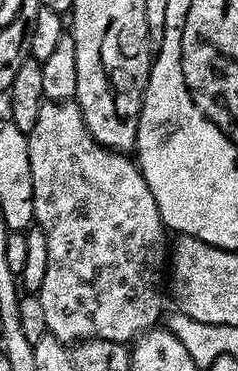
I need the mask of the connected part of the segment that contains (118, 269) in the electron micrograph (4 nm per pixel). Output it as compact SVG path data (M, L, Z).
M43 102L40 109L40 117L36 117L36 125L32 125L32 129L27 134L26 140L28 141L28 158L32 171L32 203L35 206L34 223L44 233L44 241L48 241L48 273L44 273L44 285L40 285L40 289L37 291L37 297L40 301L40 305L44 308L44 321L46 322L46 330L49 334L55 335L61 343L70 345L75 341L88 338L103 338L107 341L116 341L120 343L129 344L131 341L138 338L139 335L143 335L144 332L149 331L151 327L155 326L159 322L158 319L162 315L162 291L164 295L164 284L168 279L168 239L166 243L166 235L168 236L168 228L162 224L162 218L160 217L160 209L156 205L156 197L152 197L152 193L148 189L148 185L144 181L142 172L138 170L138 164L129 154L120 151L109 151L107 147L101 147L97 141L88 133L86 128L86 122L82 116L82 110L79 109L77 102Z

